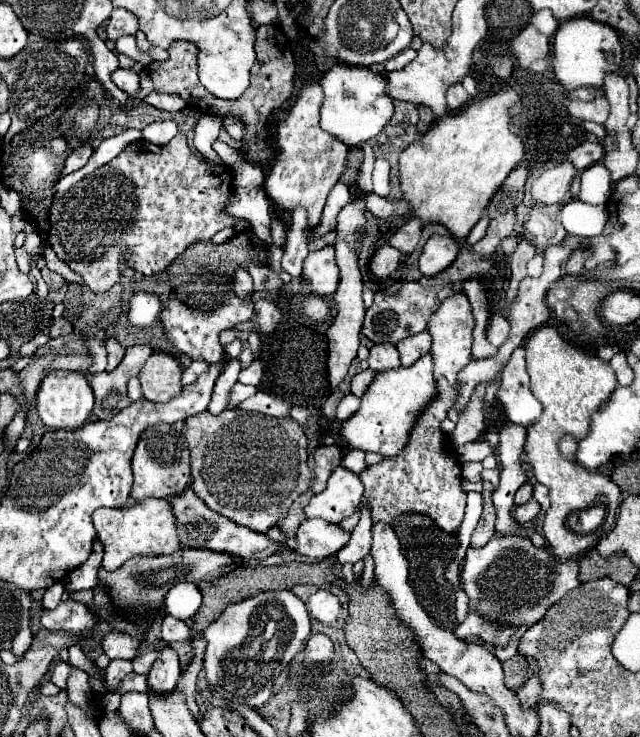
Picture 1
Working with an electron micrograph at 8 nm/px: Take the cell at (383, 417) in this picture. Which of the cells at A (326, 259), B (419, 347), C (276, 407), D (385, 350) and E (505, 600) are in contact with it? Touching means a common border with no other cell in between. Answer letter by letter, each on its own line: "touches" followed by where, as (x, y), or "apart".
A: apart
B: touches (414, 361)
C: apart
D: touches (389, 369)
E: apart

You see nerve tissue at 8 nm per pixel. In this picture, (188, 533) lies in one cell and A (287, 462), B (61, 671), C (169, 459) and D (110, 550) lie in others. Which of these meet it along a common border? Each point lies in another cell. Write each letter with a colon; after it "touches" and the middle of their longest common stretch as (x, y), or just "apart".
A: touches (223, 515)
B: apart
C: touches (178, 494)
D: touches (176, 522)

